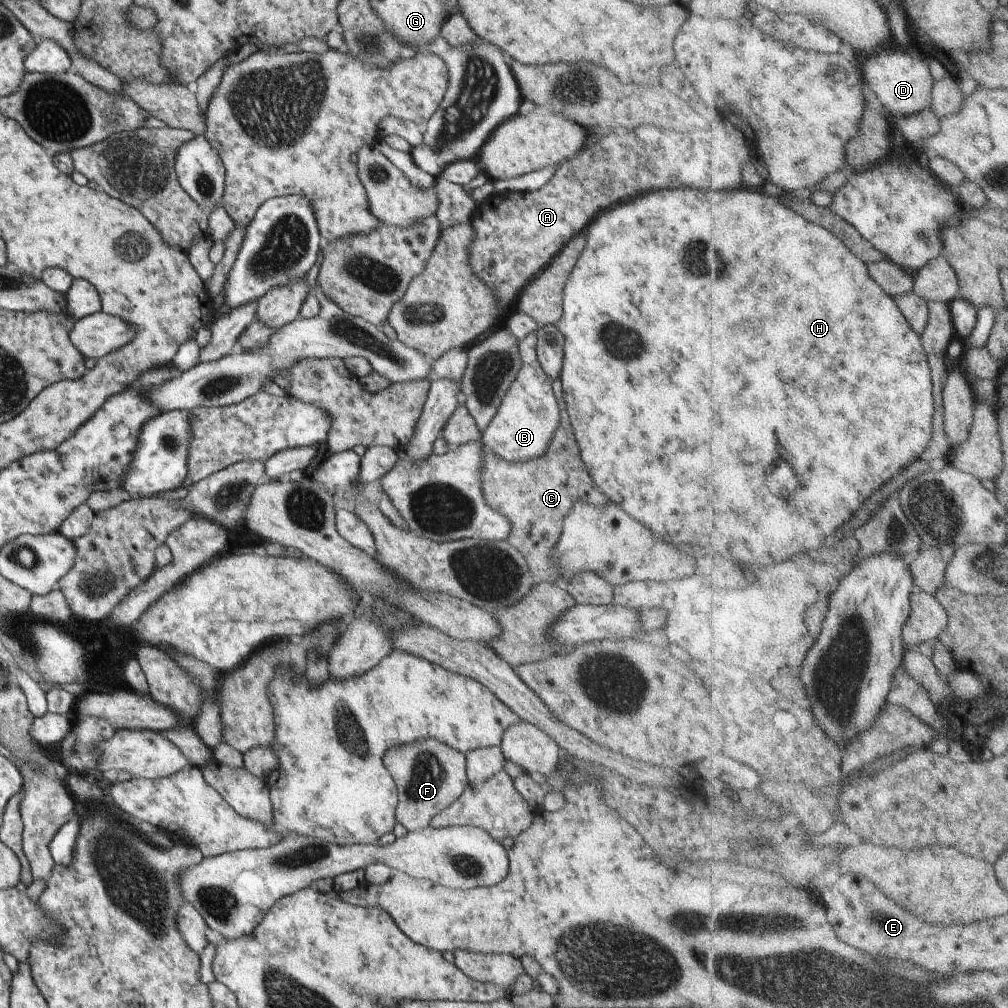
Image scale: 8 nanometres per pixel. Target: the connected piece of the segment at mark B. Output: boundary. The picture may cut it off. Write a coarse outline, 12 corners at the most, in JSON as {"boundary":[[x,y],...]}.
{"boundary":[[535,331],[481,436],[510,464],[540,458],[560,422]]}

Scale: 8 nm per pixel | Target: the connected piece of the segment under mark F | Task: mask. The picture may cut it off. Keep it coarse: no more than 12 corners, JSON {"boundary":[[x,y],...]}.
{"boundary":[[422,740],[388,750],[408,831],[466,790],[466,756]]}

